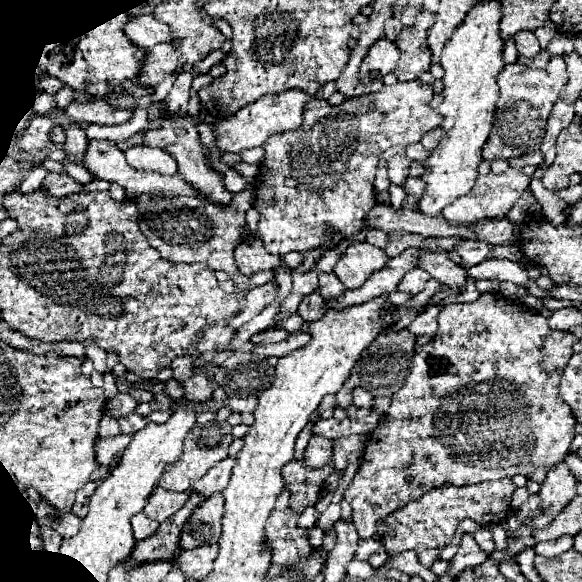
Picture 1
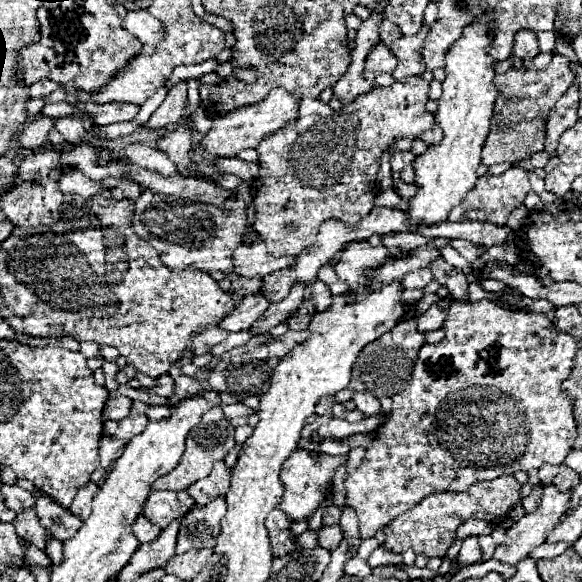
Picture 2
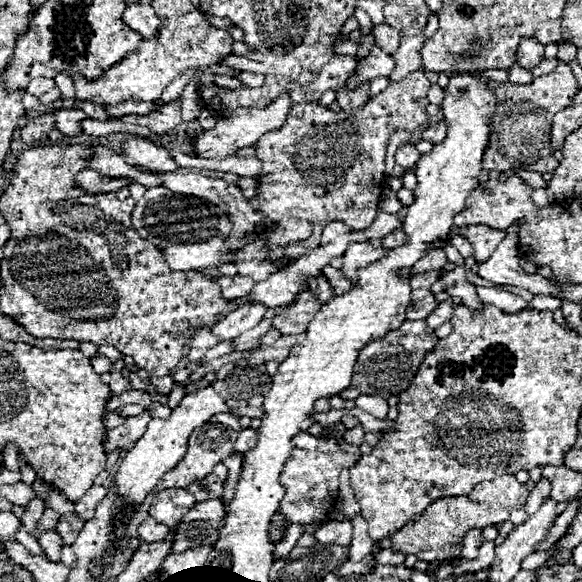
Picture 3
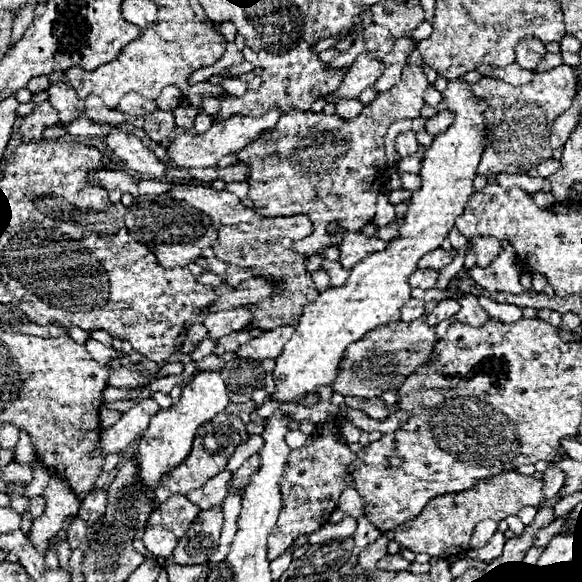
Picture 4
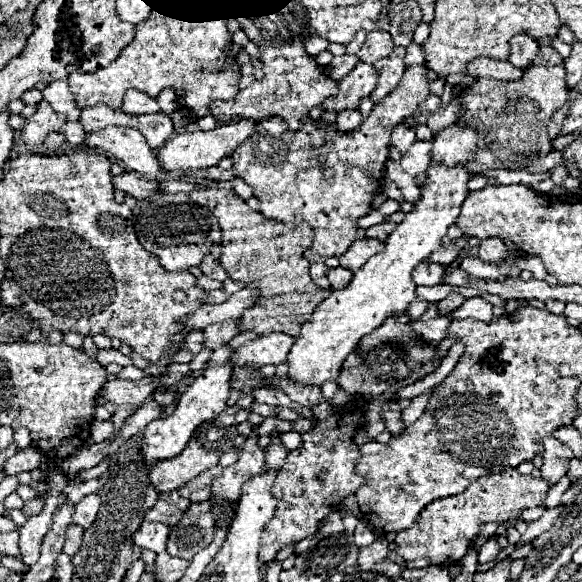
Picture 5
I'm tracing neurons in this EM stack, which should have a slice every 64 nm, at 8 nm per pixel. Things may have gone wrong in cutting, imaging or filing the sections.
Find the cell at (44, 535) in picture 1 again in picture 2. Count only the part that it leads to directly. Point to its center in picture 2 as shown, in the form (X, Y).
(55, 548)

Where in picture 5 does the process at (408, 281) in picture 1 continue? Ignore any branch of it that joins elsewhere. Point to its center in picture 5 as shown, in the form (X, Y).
(431, 274)

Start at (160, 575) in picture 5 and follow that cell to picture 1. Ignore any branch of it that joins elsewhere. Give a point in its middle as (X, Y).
(197, 563)

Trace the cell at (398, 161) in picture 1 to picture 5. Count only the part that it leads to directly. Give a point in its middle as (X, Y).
(402, 138)

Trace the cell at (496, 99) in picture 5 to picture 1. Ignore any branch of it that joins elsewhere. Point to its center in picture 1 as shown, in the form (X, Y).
(521, 115)

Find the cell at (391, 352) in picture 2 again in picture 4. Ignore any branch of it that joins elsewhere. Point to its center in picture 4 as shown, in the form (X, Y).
(386, 357)

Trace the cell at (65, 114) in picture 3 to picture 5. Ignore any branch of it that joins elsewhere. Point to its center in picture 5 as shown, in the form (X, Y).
(57, 94)

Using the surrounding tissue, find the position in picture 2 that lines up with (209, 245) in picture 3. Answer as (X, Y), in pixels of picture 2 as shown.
(206, 249)

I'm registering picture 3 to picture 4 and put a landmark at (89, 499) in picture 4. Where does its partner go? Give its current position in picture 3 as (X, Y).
(87, 499)

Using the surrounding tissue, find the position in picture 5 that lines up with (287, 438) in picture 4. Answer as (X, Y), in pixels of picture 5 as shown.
(288, 438)

